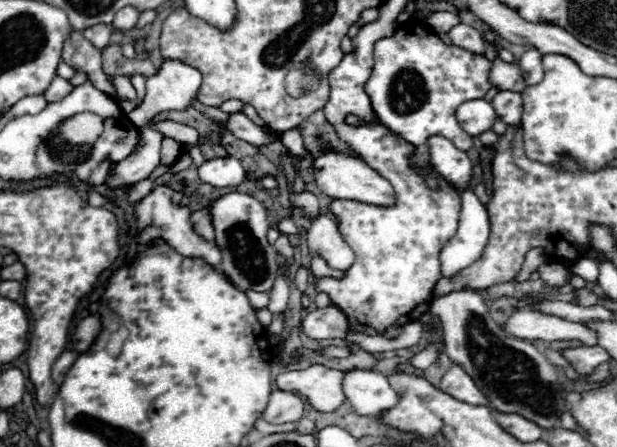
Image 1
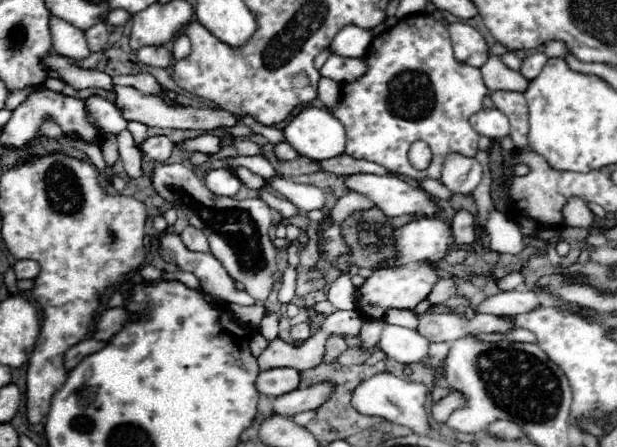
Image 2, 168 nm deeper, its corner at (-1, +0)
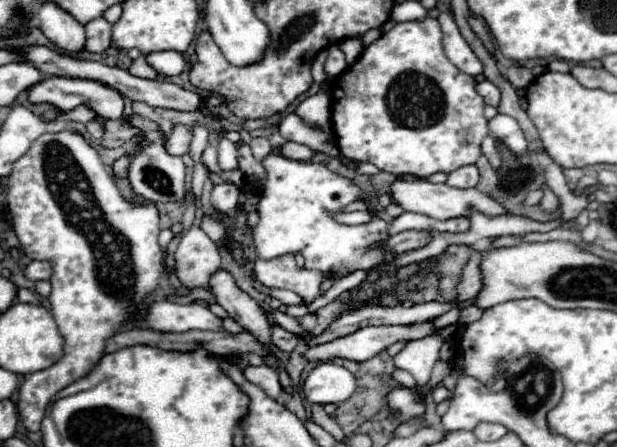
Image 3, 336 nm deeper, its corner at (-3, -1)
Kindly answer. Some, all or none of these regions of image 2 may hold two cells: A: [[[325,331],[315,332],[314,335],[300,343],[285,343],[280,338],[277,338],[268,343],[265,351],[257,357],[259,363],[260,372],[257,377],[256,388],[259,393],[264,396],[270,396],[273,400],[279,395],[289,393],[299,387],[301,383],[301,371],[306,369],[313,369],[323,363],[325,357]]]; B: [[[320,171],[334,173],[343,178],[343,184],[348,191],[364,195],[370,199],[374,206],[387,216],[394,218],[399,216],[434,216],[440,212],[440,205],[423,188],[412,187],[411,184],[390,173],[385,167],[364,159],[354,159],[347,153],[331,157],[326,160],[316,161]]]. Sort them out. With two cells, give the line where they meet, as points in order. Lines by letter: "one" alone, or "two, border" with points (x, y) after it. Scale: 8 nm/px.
A: two, border (260, 371), (290, 366), (299, 372)
B: two, border (390, 173), (356, 172), (341, 176)

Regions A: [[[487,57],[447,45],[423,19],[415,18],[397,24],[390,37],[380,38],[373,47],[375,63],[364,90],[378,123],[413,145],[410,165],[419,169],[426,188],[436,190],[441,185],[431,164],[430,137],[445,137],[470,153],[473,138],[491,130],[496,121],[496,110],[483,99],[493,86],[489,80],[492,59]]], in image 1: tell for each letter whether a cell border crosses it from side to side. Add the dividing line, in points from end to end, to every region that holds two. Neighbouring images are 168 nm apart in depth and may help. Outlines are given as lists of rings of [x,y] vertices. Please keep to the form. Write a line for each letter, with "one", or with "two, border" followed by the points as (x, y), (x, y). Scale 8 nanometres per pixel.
A: two, border (482, 98), (466, 100), (455, 111), (457, 122), (472, 138)

